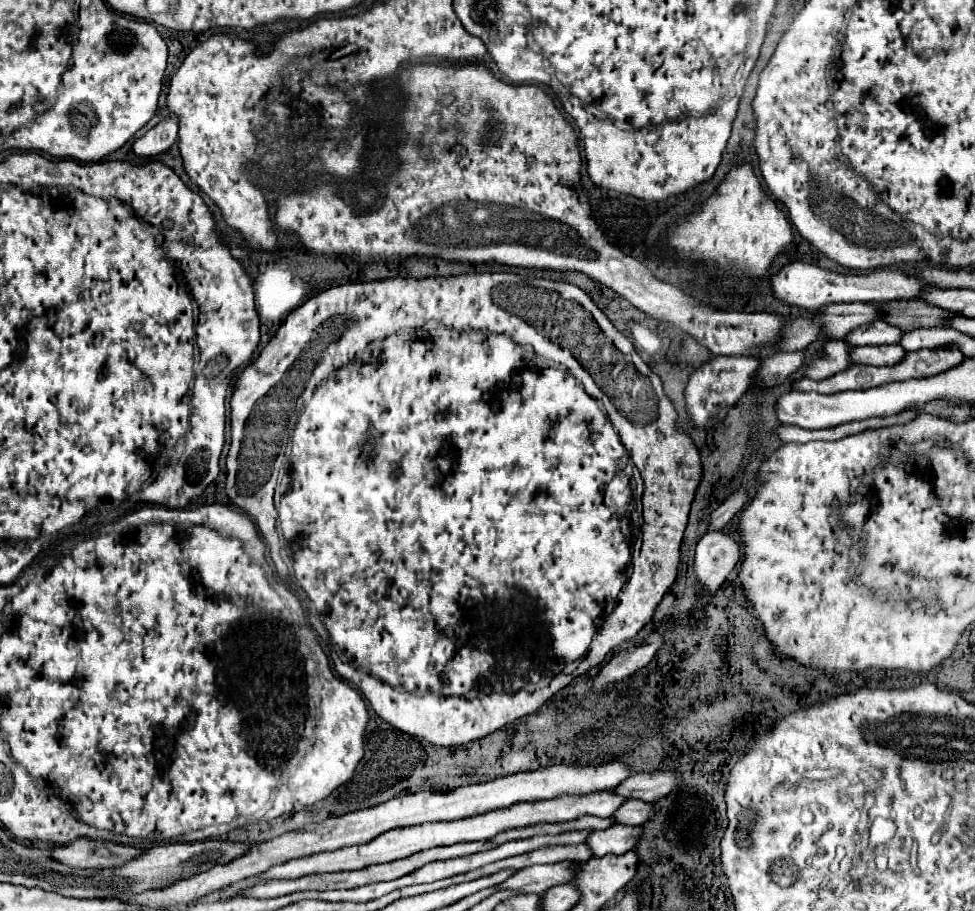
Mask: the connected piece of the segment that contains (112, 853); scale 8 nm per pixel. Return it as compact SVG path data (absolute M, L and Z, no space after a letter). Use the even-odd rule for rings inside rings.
M76 839L68 845L56 845L52 851L52 857L68 867L120 867L130 857L138 857L142 851L118 845L118 843L106 843L106 841L90 841L90 839Z

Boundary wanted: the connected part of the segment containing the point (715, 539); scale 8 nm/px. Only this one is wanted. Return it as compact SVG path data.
M706 533L696 547L696 577L704 589L714 593L730 575L740 559L740 543L728 533Z

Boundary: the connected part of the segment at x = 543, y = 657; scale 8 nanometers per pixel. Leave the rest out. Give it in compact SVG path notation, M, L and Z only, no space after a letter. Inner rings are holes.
M502 271L502 273L466 273L466 275L456 275L456 277L428 277L428 279L394 277L394 279L382 279L382 281L372 281L372 283L348 283L348 285L330 287L330 289L318 293L316 297L308 299L298 309L294 309L286 317L284 325L278 329L276 337L258 353L258 357L252 363L248 363L236 375L234 393L230 399L232 443L230 443L230 451L226 457L226 469L228 469L226 495L232 505L242 509L246 515L250 515L252 521L258 525L260 537L264 539L264 543L270 549L270 559L272 559L282 583L288 583L289 577L289 579L293 579L293 586L290 589L300 589L301 587L304 589L304 593L316 607L320 621L328 629L332 641L338 645L342 659L346 659L350 663L350 665L342 663L342 661L338 663L338 659L336 659L336 663L334 663L336 673L342 679L346 679L348 683L352 683L362 695L366 695L372 709L376 711L376 715L382 721L390 723L392 727L396 727L408 735L426 739L432 745L450 747L450 745L464 745L464 743L482 739L482 737L502 729L506 723L512 723L524 715L536 713L552 695L556 695L560 689L564 689L574 677L584 675L592 667L602 665L606 655L614 647L636 637L638 631L654 617L656 607L660 605L662 597L666 595L666 591L678 577L680 545L684 539L688 515L690 515L692 503L696 499L698 485L702 481L702 461L700 461L700 451L694 445L694 441L690 439L690 435L686 435L680 429L678 413L676 413L672 401L666 397L660 377L654 375L652 369L644 361L640 361L640 359L636 361L634 355L636 355L636 351L634 351L632 343L608 321L608 317L598 309L598 305L580 287L564 283L564 281L522 277L518 273ZM456 329L488 329L492 333L488 333L488 331L456 331ZM516 341L520 341L522 345L532 345L532 349L536 349L536 353L540 353L546 359L552 359L550 353L572 353L578 359L578 363L590 373L594 383L612 399L612 405L616 407L616 411L620 415L624 415L628 419L628 423L618 425L614 429L606 411L600 409L598 401L592 399L584 391L584 385L580 385L568 371L548 367L534 355L534 351L528 351L526 347L522 347ZM312 389L314 389L312 399L308 401L306 409L298 417L296 427L292 431L292 451L289 463L282 465L284 437L288 437L288 433L292 429L290 419L294 419L294 415L300 413L300 401L302 401L304 391L312 391ZM634 465L638 467L638 471L644 479L644 495L642 495L644 543L642 543L638 559L632 559L632 549L630 549L632 523L636 517L636 499L632 493L632 477L634 477L632 467ZM454 599L464 599L464 603L468 599L480 599L480 601L486 599L486 601L484 601L484 605L458 605L458 603L454 603ZM586 651L588 651L586 659L580 663L580 667L572 675L556 677L556 681L552 681L552 677L558 675L564 665L580 659ZM532 675L538 675L540 679L548 679L548 681L551 679L550 685L546 685L544 689L536 689L536 693L525 690L524 687L530 683Z

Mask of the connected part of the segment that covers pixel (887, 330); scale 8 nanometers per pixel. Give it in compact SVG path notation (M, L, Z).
M876 321L876 325L868 325L868 329L856 329L856 333L850 333L846 341L854 347L860 345L894 345L900 343L904 331L900 327L894 327L886 321Z

